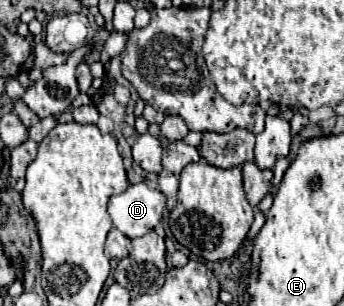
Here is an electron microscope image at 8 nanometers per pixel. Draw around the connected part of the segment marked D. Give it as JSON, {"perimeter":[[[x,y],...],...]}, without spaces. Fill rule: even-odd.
{"perimeter":[[[145,182],[133,184],[123,194],[111,196],[109,200],[113,226],[131,240],[153,230],[163,218],[163,208],[165,194],[149,188]]]}

